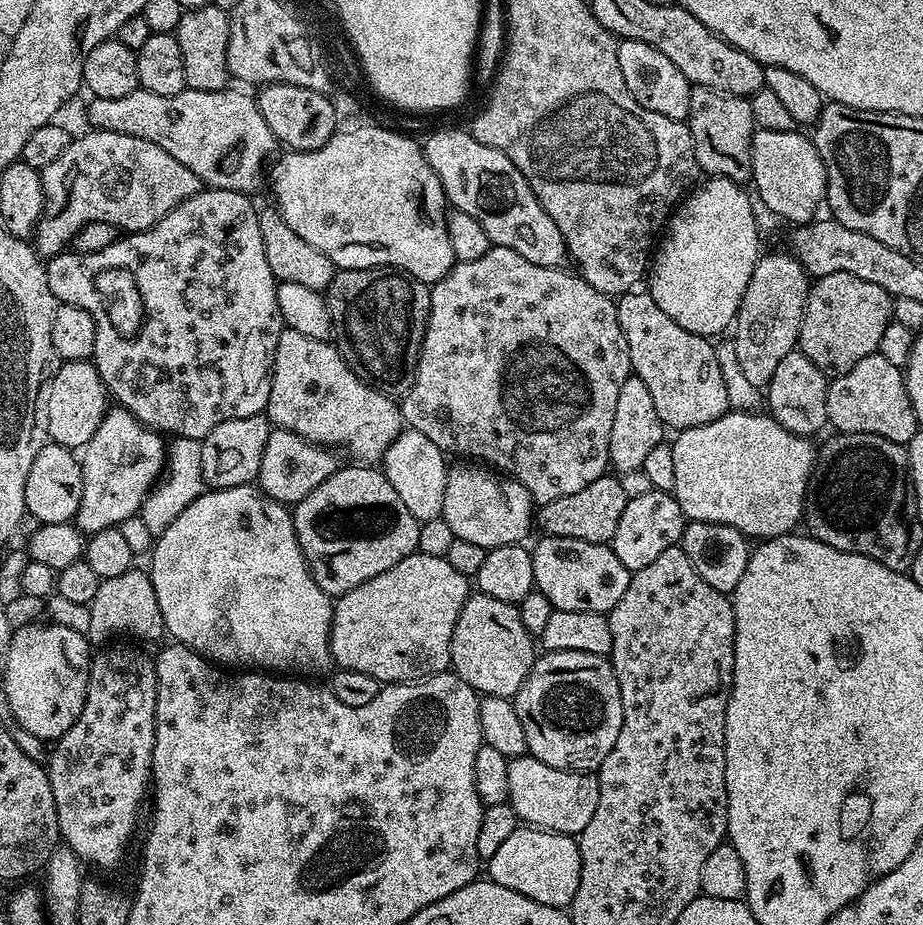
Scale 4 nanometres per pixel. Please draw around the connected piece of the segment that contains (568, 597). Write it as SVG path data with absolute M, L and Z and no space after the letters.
M545 535L539 539L530 548L536 579L535 591L543 594L552 603L553 609L607 614L614 606L618 606L618 598L626 594L632 573L622 566L622 562L618 562L608 544Z

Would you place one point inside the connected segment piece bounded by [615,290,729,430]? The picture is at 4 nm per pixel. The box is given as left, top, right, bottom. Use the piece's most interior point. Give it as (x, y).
(680, 368)

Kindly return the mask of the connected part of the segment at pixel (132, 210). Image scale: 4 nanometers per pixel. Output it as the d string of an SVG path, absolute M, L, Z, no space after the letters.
M88 130L85 136L77 135L68 144L50 166L39 169L44 195L44 209L40 220L36 223L34 247L37 256L51 258L65 251L71 245L75 235L88 223L102 222L125 233L145 232L152 228L174 206L181 204L186 198L200 191L202 181L194 174L194 170L186 170L178 158L170 158L162 146L154 146L154 142L146 142L146 138L134 138L121 132L102 132Z

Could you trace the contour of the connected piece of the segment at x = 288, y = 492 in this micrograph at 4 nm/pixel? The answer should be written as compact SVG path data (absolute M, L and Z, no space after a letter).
M273 427L268 434L266 450L262 450L262 466L258 477L260 491L285 506L302 502L310 490L318 490L318 486L322 486L322 482L336 472L338 461L332 452L335 451L331 447L313 444L290 430Z

